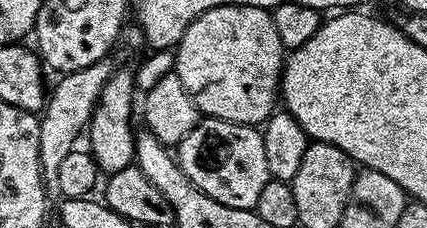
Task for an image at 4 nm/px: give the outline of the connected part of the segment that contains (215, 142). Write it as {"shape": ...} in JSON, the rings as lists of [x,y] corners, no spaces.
{"shape":[[[205,117],[198,120],[191,135],[176,146],[175,156],[194,187],[227,207],[253,209],[259,199],[259,191],[263,191],[271,179],[261,129],[251,125]]]}

